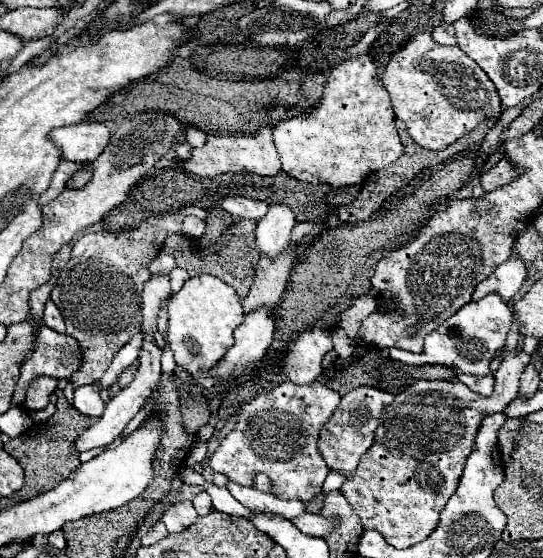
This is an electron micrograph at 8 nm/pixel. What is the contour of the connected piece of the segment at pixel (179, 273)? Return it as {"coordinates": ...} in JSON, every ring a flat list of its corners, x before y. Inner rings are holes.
{"coordinates":[[176,267,170,272,171,295,175,295,190,277,186,270]]}

